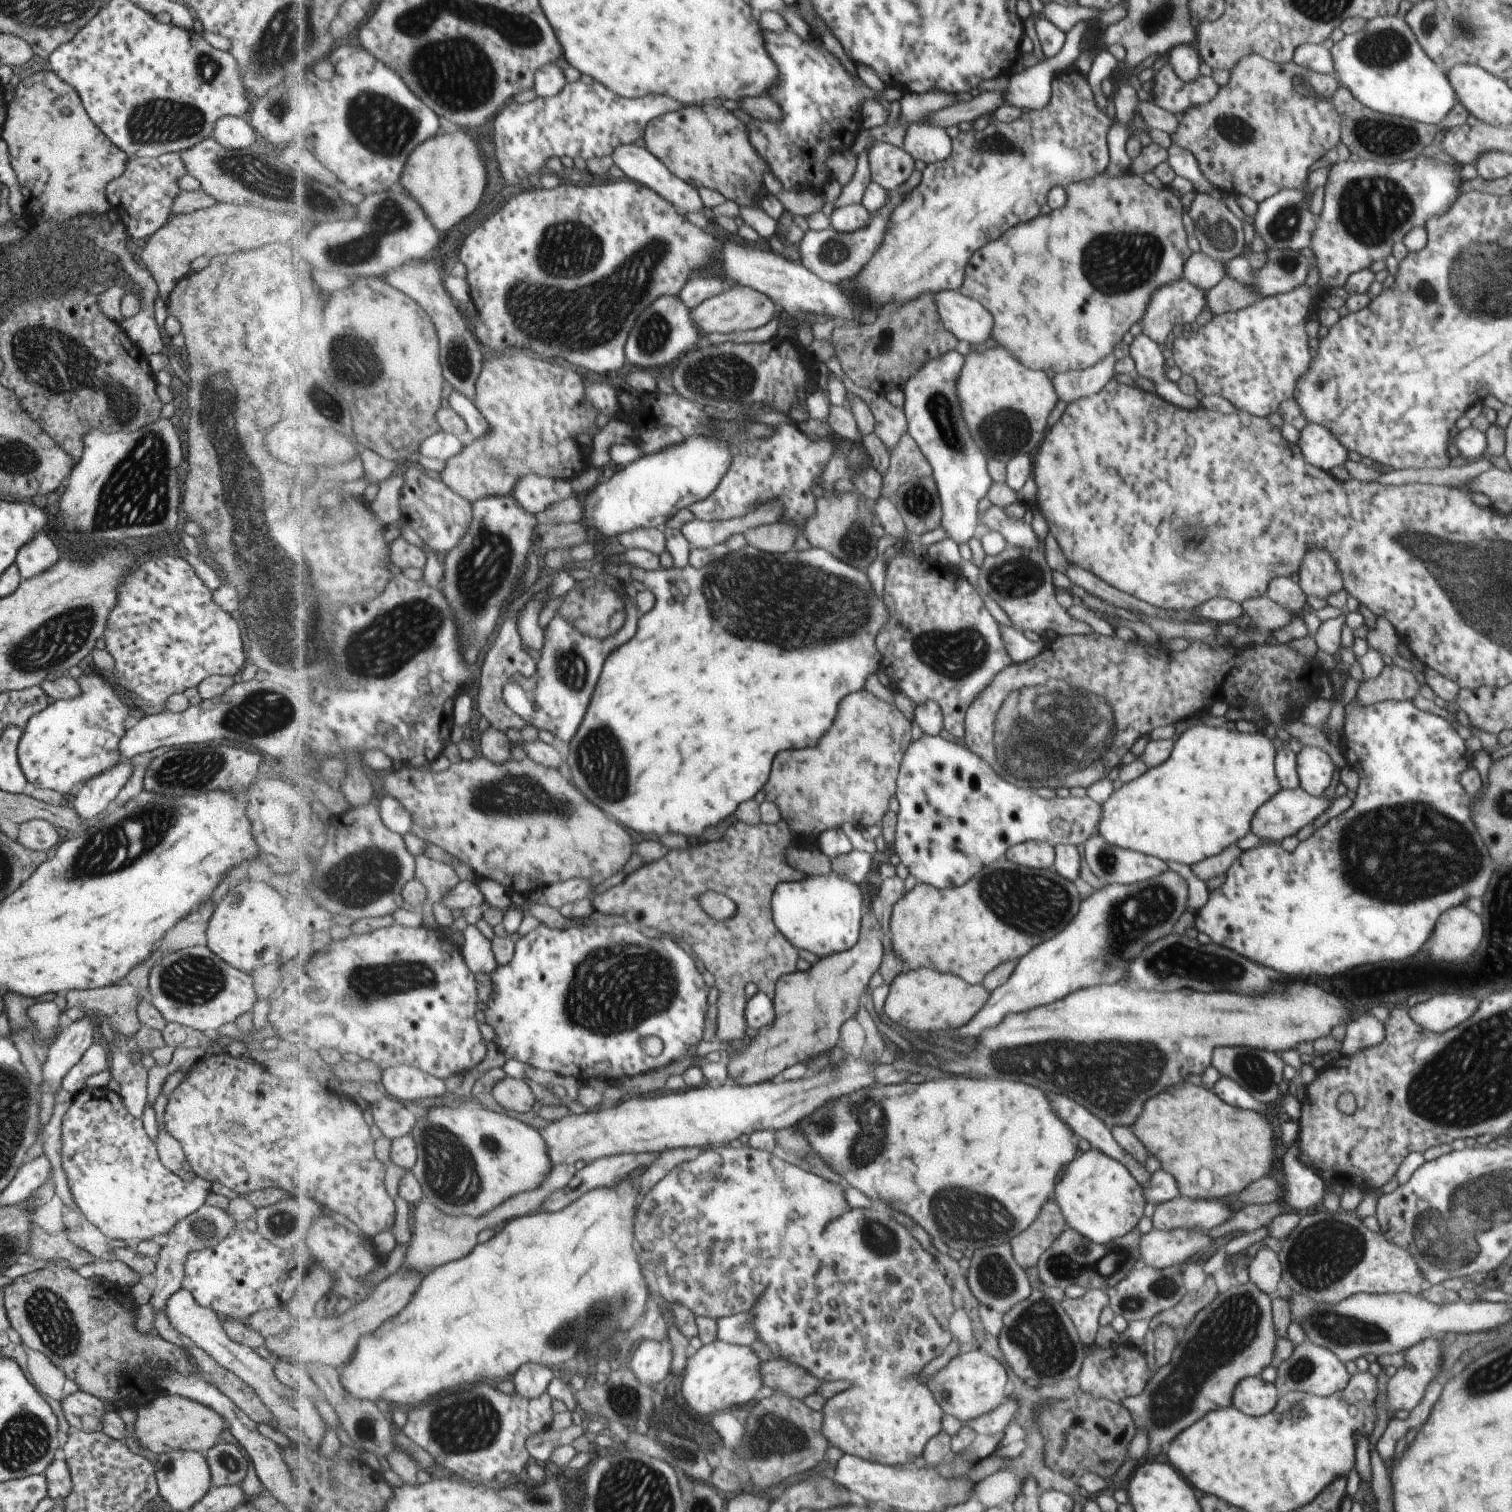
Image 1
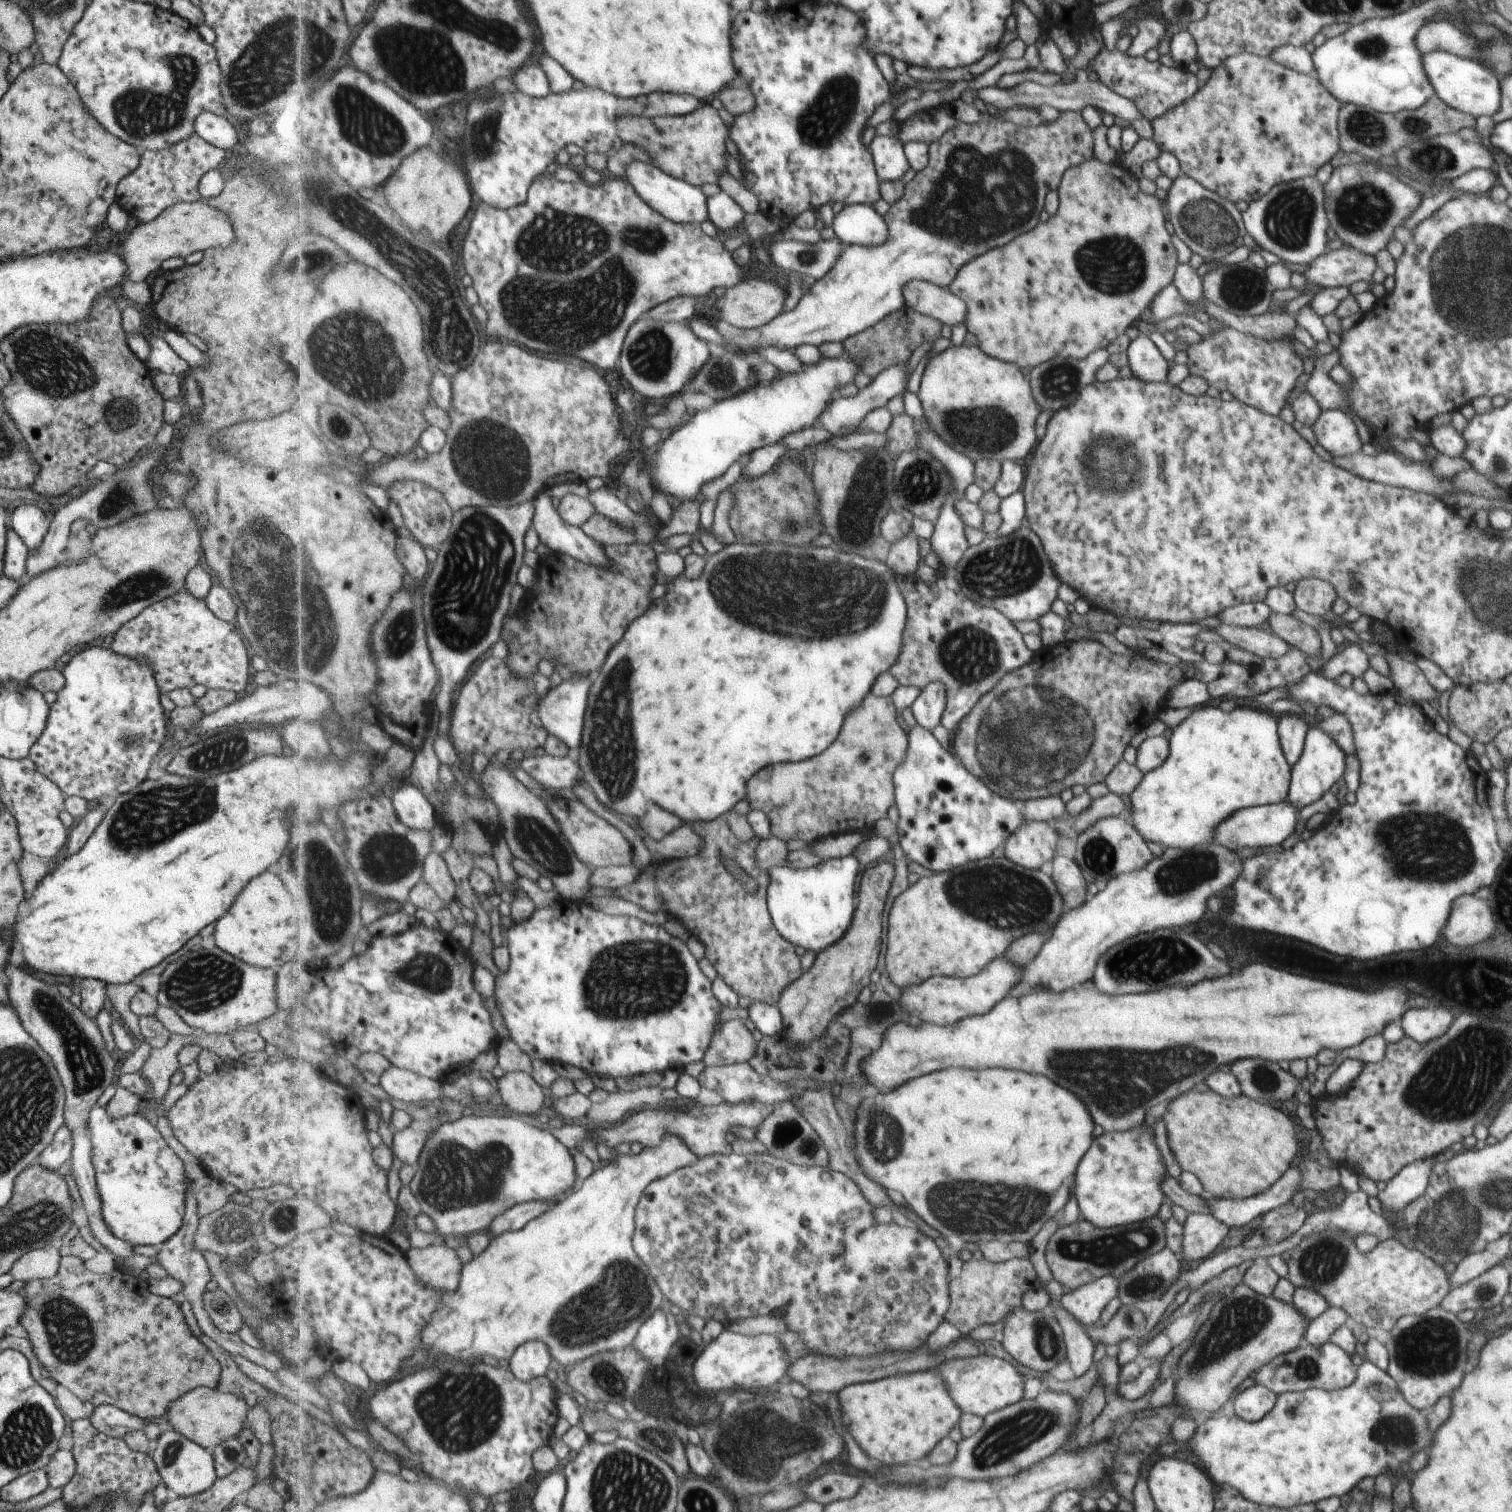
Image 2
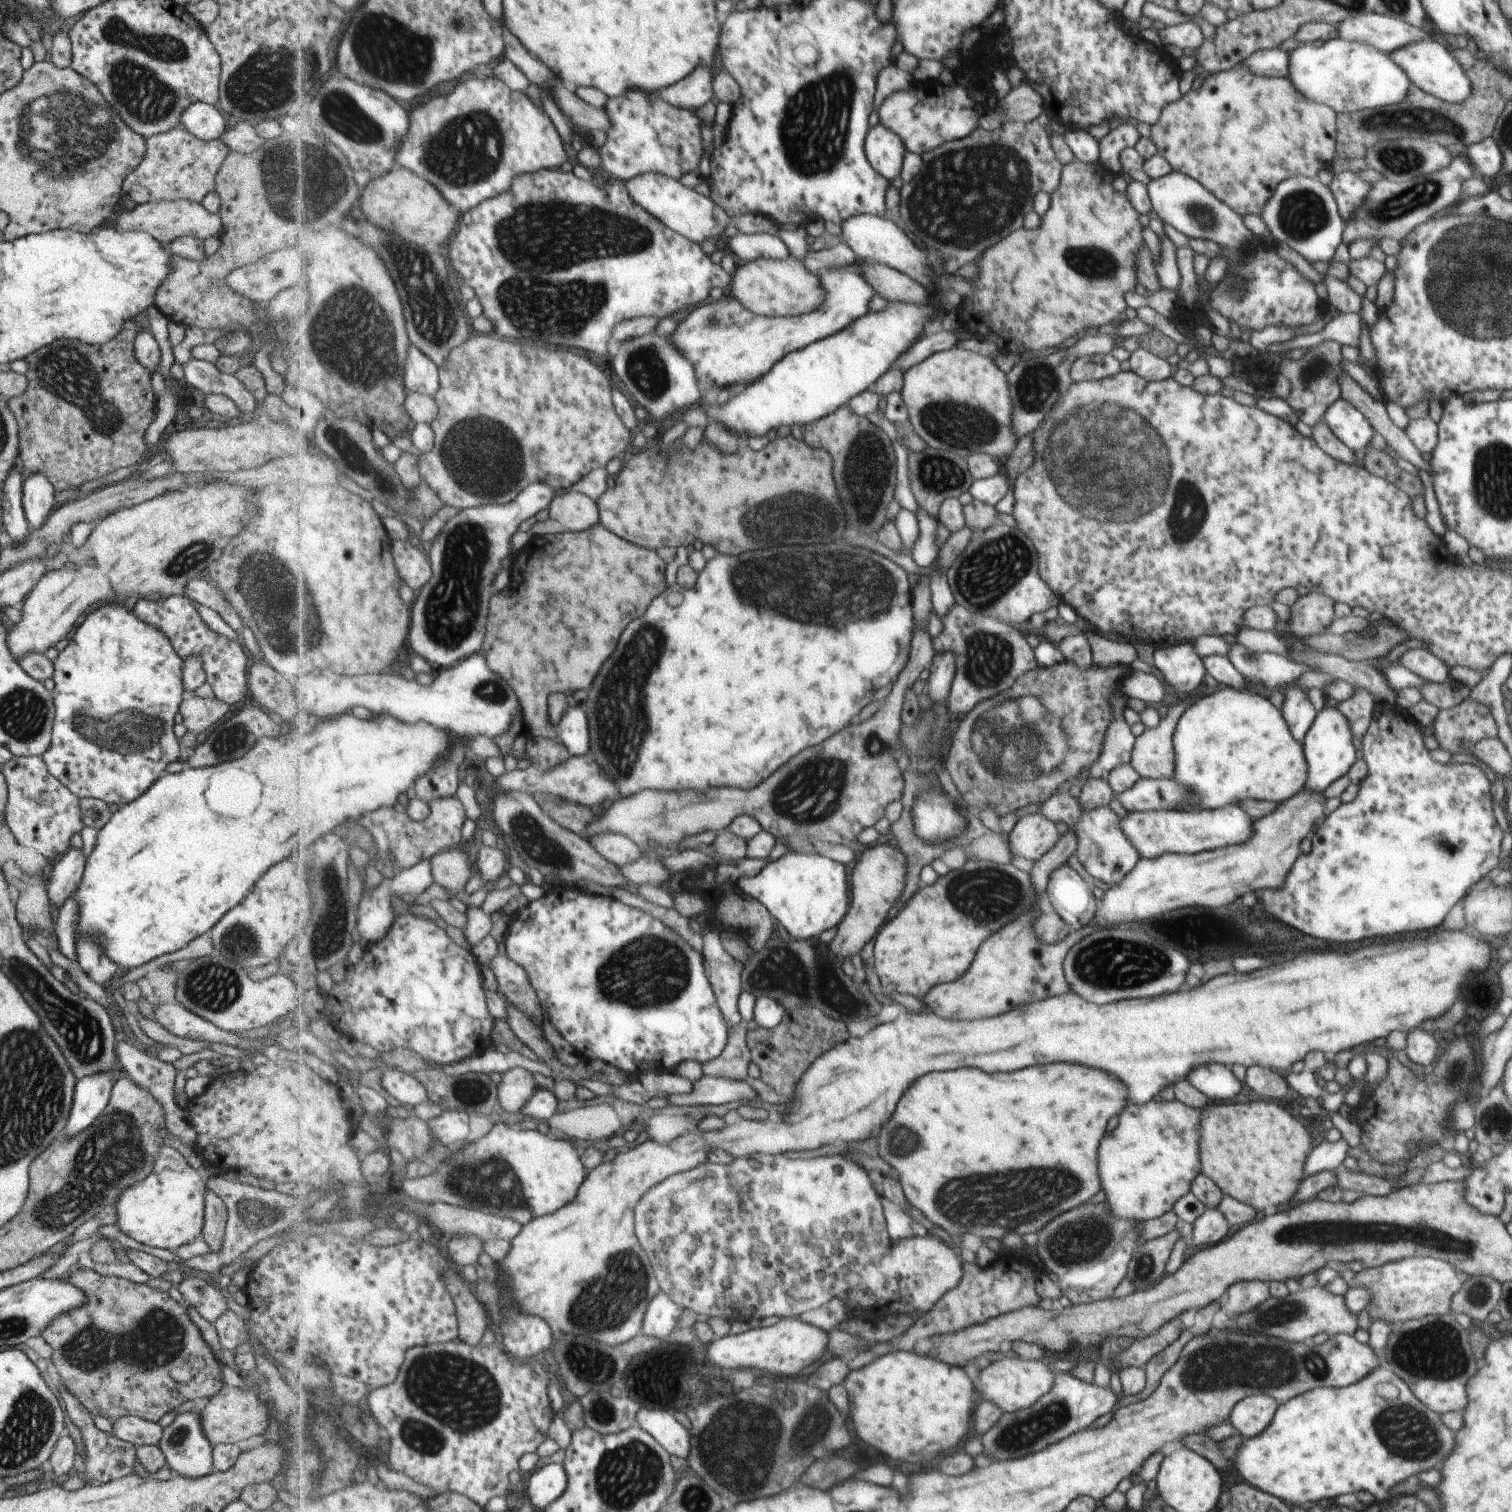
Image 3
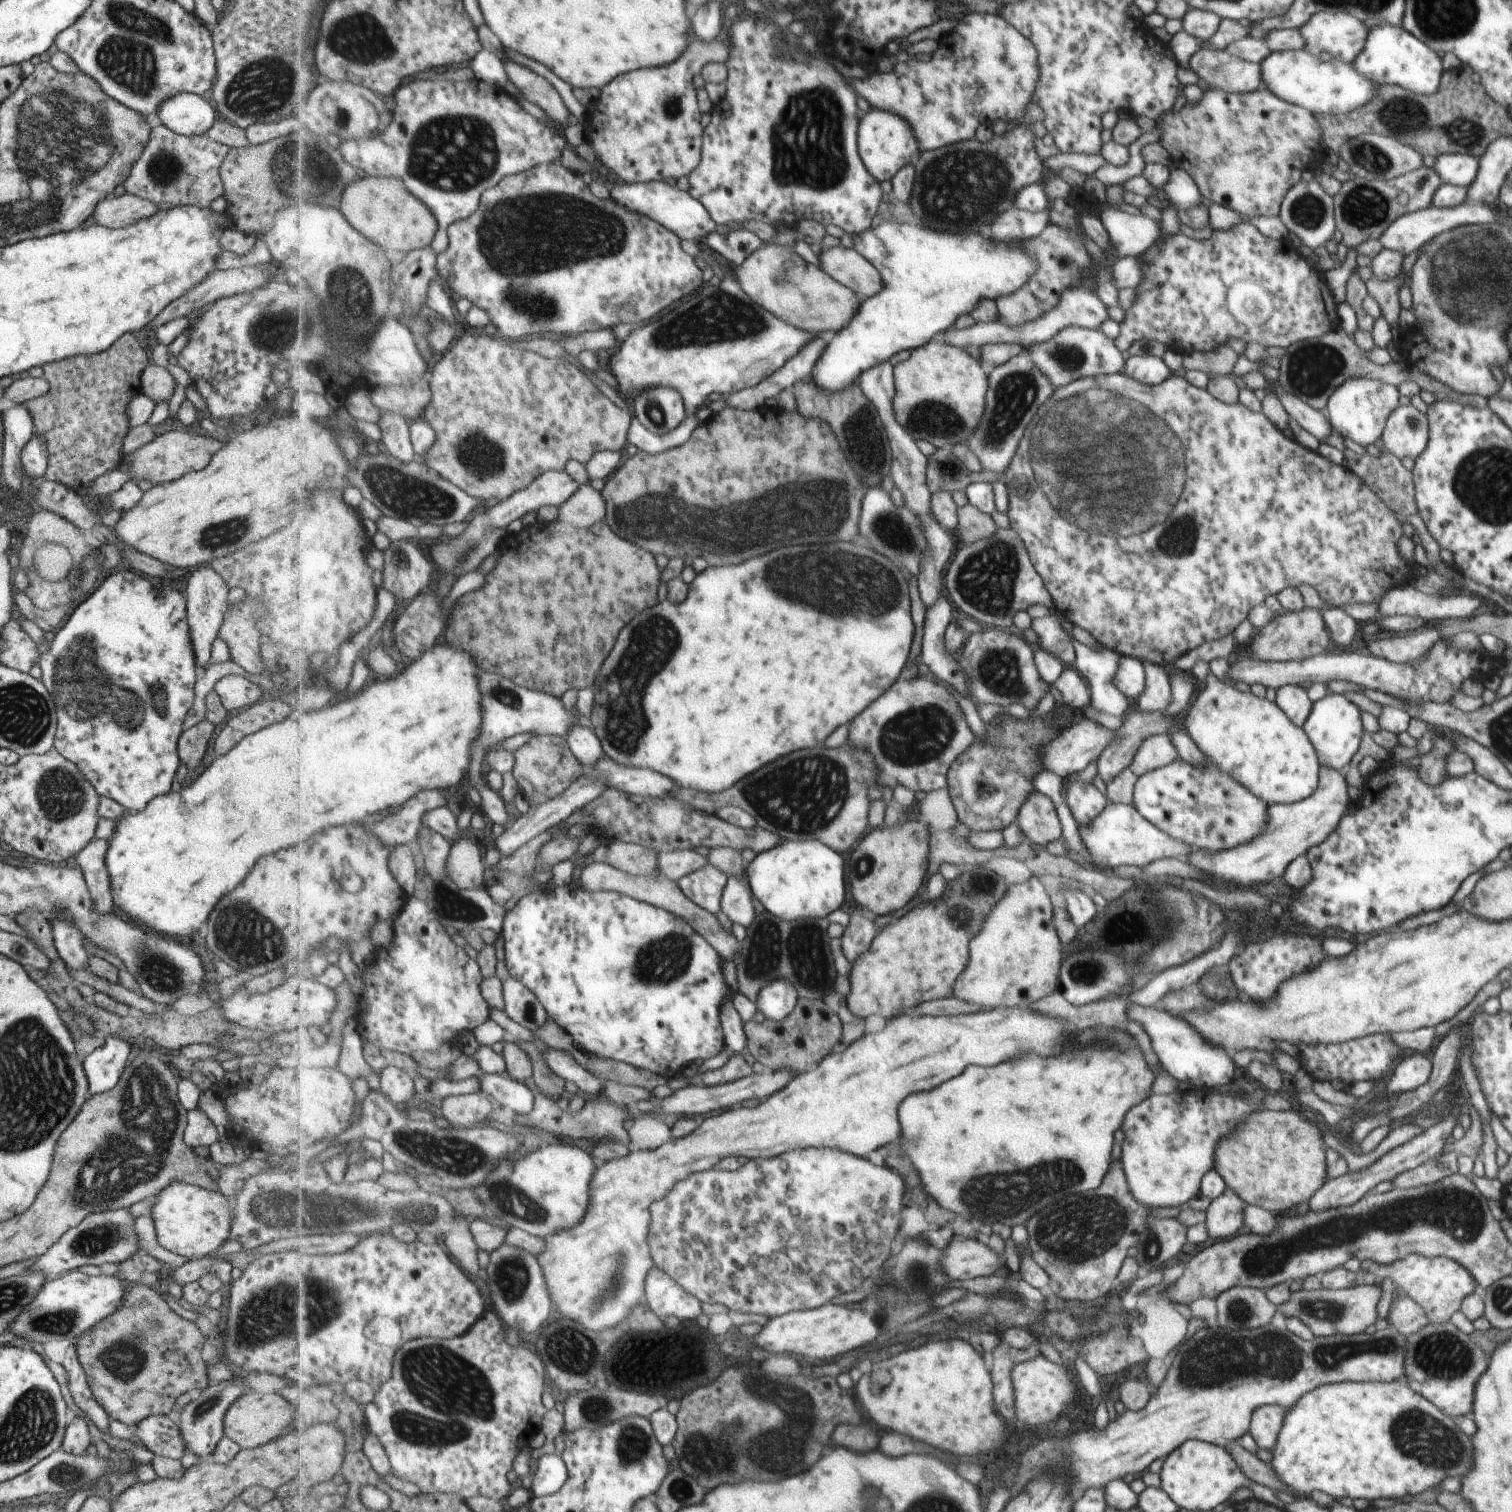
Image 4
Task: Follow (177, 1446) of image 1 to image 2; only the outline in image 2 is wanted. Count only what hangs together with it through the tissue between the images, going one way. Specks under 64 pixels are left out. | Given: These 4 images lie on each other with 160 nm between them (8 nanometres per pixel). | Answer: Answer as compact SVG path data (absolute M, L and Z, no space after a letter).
M197 1387L187 1391L170 1404L165 1414L166 1426L161 1426L161 1428L163 1430L165 1427L171 1426L182 1437L192 1440L204 1449L211 1450L220 1442L235 1437L245 1427L247 1410L249 1408L245 1400L234 1394L224 1393L216 1388Z

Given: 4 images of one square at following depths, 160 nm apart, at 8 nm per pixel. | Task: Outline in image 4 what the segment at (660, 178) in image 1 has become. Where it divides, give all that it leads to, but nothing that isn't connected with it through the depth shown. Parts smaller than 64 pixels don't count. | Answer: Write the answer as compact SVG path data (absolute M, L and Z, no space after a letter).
M618 181L615 188L611 185L611 193L615 202L626 206L629 210L647 215L666 226L681 239L701 240L719 226L706 210L705 206L695 199L689 191L671 186L663 181L647 181L645 183L625 183Z

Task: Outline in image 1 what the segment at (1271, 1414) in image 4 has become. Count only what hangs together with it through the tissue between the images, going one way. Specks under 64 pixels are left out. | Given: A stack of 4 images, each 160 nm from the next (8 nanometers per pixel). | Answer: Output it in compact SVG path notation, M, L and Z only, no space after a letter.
M1260 1376L1245 1377L1235 1385L1231 1405L1243 1414L1262 1417L1278 1402L1275 1387L1263 1382Z

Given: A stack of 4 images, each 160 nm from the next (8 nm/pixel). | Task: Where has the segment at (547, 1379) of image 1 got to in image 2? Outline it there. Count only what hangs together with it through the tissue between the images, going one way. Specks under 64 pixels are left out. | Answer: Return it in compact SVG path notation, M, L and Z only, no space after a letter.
M535 1340L515 1350L515 1358L511 1358L509 1366L519 1380L529 1382L538 1376L547 1374L551 1366L551 1358L552 1354L547 1343Z

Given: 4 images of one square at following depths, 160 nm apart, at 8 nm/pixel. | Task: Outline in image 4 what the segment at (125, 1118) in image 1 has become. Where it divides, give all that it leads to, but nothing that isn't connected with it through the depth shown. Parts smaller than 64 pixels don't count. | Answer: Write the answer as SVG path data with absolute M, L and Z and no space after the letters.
M174 1182L153 1197L155 1204L150 1211L156 1242L163 1249L188 1259L198 1259L216 1253L217 1247L228 1239L233 1205L220 1193L189 1183Z

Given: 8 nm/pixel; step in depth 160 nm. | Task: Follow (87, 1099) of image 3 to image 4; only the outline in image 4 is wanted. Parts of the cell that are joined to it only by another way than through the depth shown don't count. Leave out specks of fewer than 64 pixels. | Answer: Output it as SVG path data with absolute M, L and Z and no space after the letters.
M107 1035L102 1045L87 1054L81 1061L88 1082L87 1098L111 1090L132 1054L127 1041L115 1035Z

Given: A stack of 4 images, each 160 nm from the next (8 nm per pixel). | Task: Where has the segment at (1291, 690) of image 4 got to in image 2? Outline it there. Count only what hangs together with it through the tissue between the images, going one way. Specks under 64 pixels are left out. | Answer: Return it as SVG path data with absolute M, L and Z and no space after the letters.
M1285 712L1279 716L1278 733L1281 747L1291 767L1301 754L1307 731L1307 724L1299 716L1291 712Z

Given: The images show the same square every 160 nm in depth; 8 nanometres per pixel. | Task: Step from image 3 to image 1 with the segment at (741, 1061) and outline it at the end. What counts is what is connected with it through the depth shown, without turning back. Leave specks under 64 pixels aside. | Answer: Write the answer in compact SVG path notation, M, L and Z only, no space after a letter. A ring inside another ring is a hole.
M781 820L778 824L761 822L757 826L743 826L735 823L727 830L727 837L719 841L687 847L671 849L657 861L644 863L641 868L624 879L621 885L621 908L619 908L619 885L605 889L593 896L593 908L605 915L637 916L637 925L649 925L663 934L670 933L684 940L692 948L704 966L715 978L715 984L720 990L717 1002L718 1017L716 1040L723 1041L729 1050L729 1042L741 1040L747 1043L746 1004L747 984L755 984L757 992L765 993L771 1000L776 997L779 980L786 974L797 972L799 948L782 933L775 918L775 894L783 883L804 878L805 874L795 866L791 866L788 854L791 852L793 830L790 824ZM707 891L715 891L730 896L738 903L737 914L730 919L719 921L708 915L700 904L700 896Z

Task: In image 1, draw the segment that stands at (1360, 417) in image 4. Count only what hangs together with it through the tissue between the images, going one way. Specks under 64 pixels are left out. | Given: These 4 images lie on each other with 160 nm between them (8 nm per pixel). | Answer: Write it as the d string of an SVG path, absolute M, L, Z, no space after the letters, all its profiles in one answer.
M1307 423L1300 430L1297 446L1310 465L1327 472L1333 466L1338 467L1339 464L1343 464L1347 458L1342 443L1327 427L1319 423Z

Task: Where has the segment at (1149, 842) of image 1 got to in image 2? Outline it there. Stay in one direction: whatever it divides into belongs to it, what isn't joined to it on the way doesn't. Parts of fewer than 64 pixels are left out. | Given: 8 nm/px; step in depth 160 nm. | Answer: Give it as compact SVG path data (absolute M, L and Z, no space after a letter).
M1209 701L1196 707L1172 728L1167 758L1157 768L1142 775L1136 789L1128 796L1132 808L1131 811L1127 808L1123 817L1141 838L1155 842L1161 848L1193 849L1195 845L1210 845L1218 826L1231 812L1285 800L1293 767L1286 761L1281 742L1277 742L1278 722L1265 711L1247 706L1252 703L1245 701L1243 704L1245 706L1236 705L1230 712L1224 712Z

